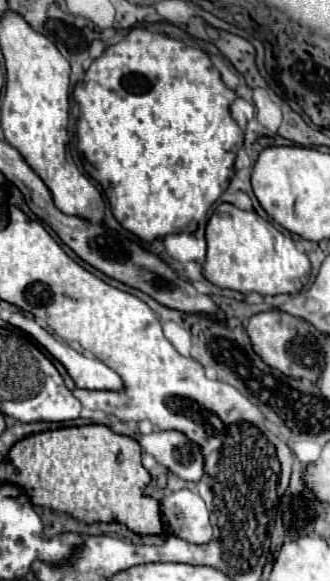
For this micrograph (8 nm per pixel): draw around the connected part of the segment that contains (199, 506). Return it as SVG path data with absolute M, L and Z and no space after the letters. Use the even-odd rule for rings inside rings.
M178 490L160 500L164 534L178 536L190 544L208 544L212 526L204 500L192 490Z

